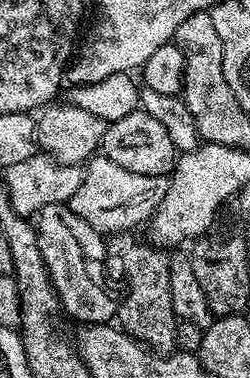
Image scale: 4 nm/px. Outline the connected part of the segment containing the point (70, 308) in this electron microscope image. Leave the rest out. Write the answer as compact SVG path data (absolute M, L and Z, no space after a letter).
M65 202L57 204L45 204L34 219L35 235L37 244L41 248L41 260L45 260L47 275L51 278L53 288L59 297L59 304L64 315L76 318L79 324L107 324L116 317L117 298L107 291L107 282L103 279L103 262L107 258L107 247L104 235L98 234L77 212L73 212L70 205Z

